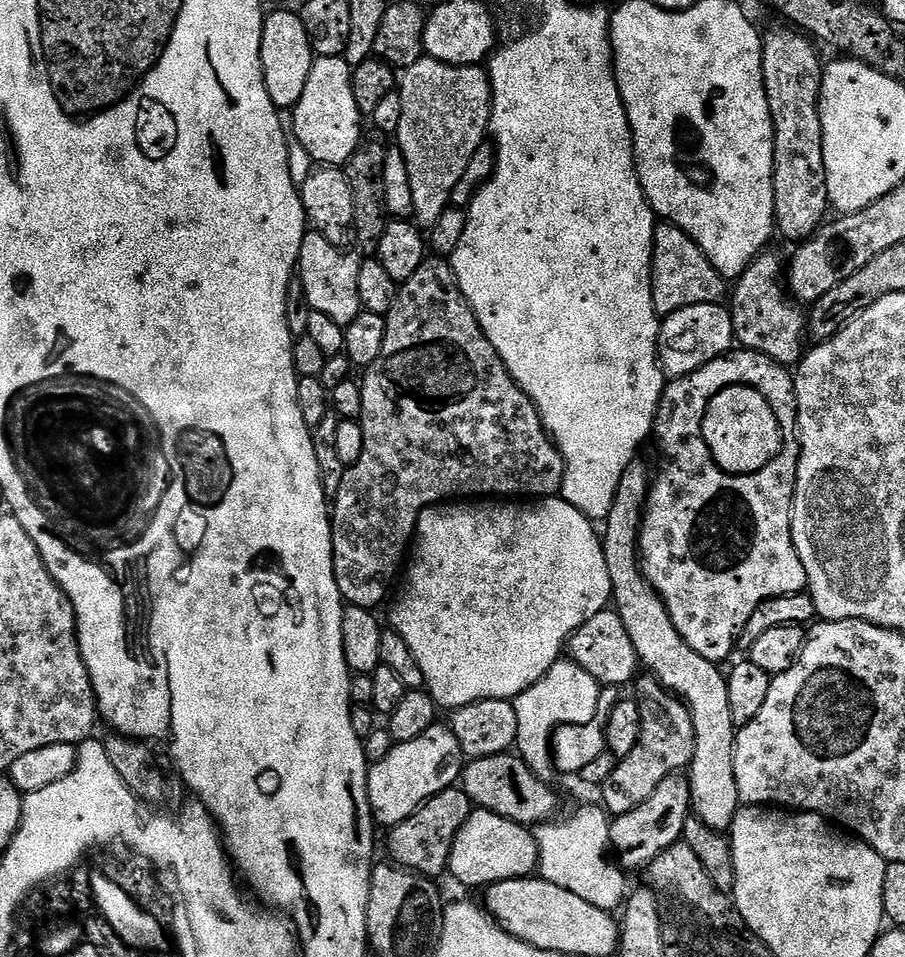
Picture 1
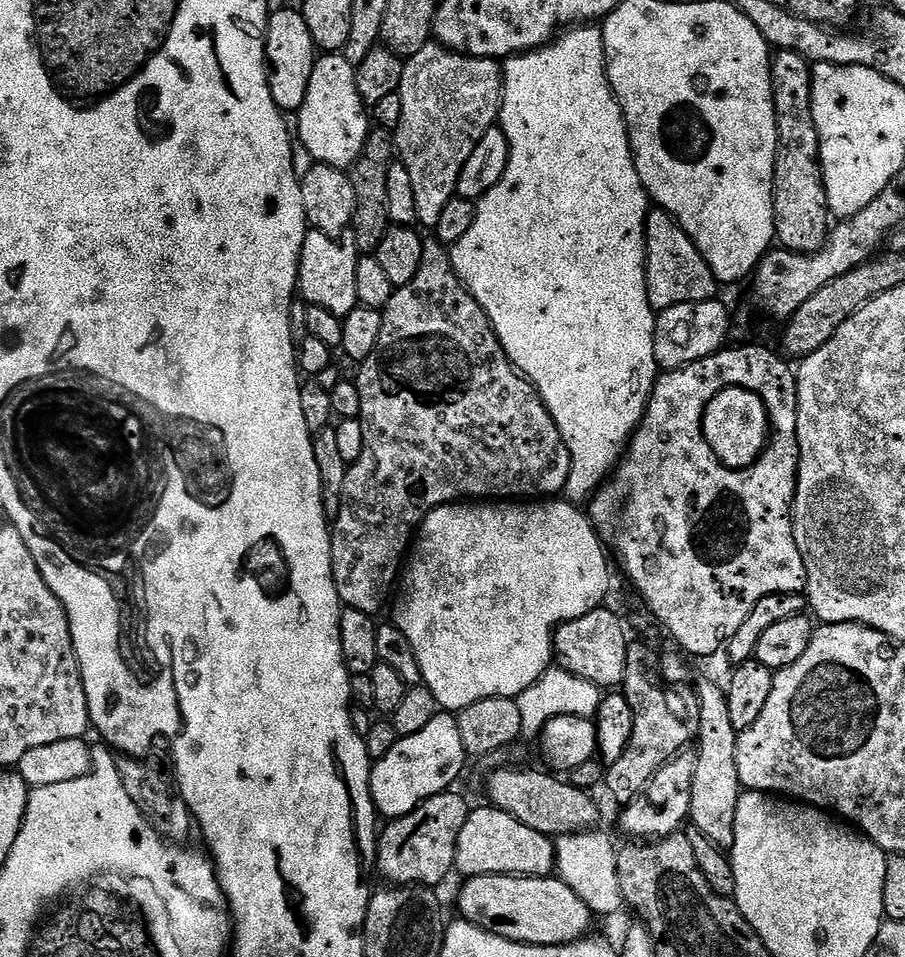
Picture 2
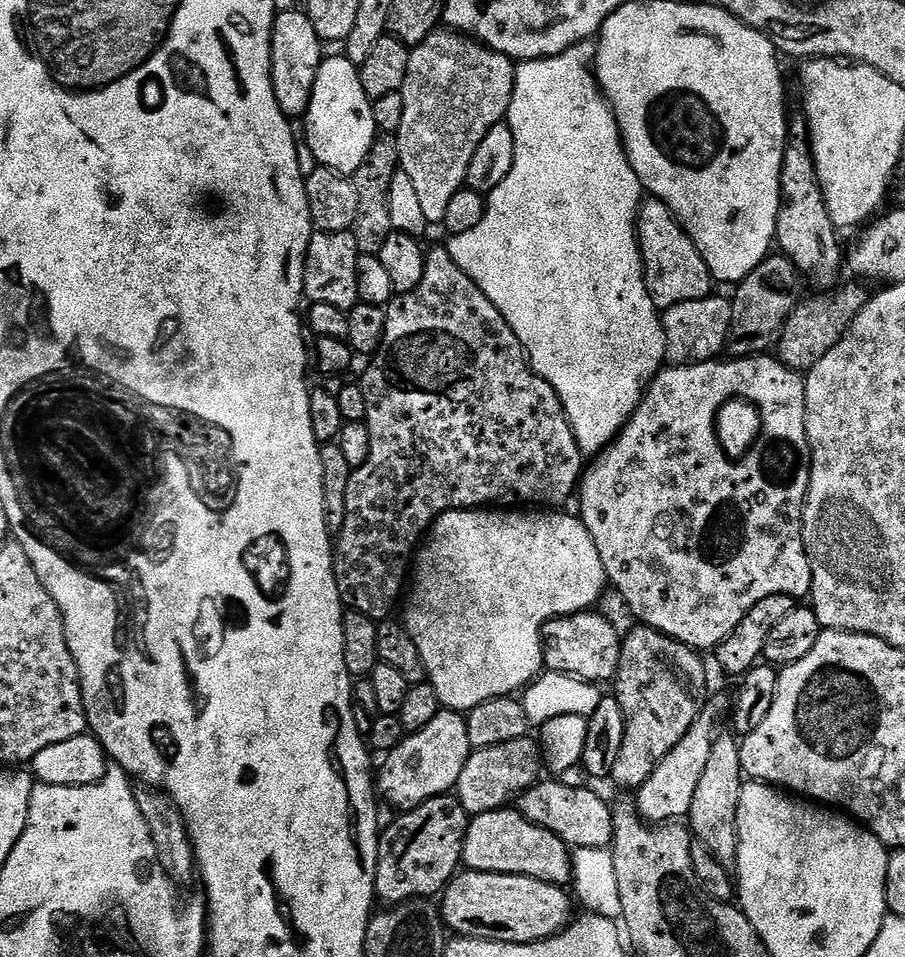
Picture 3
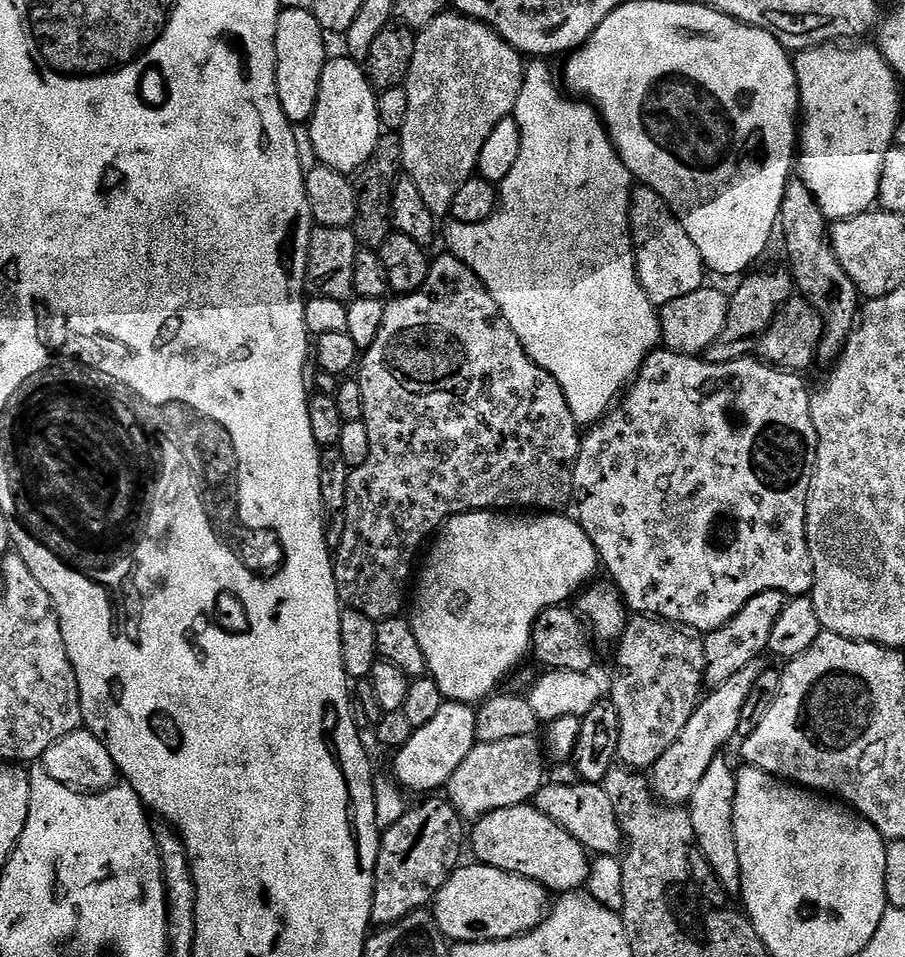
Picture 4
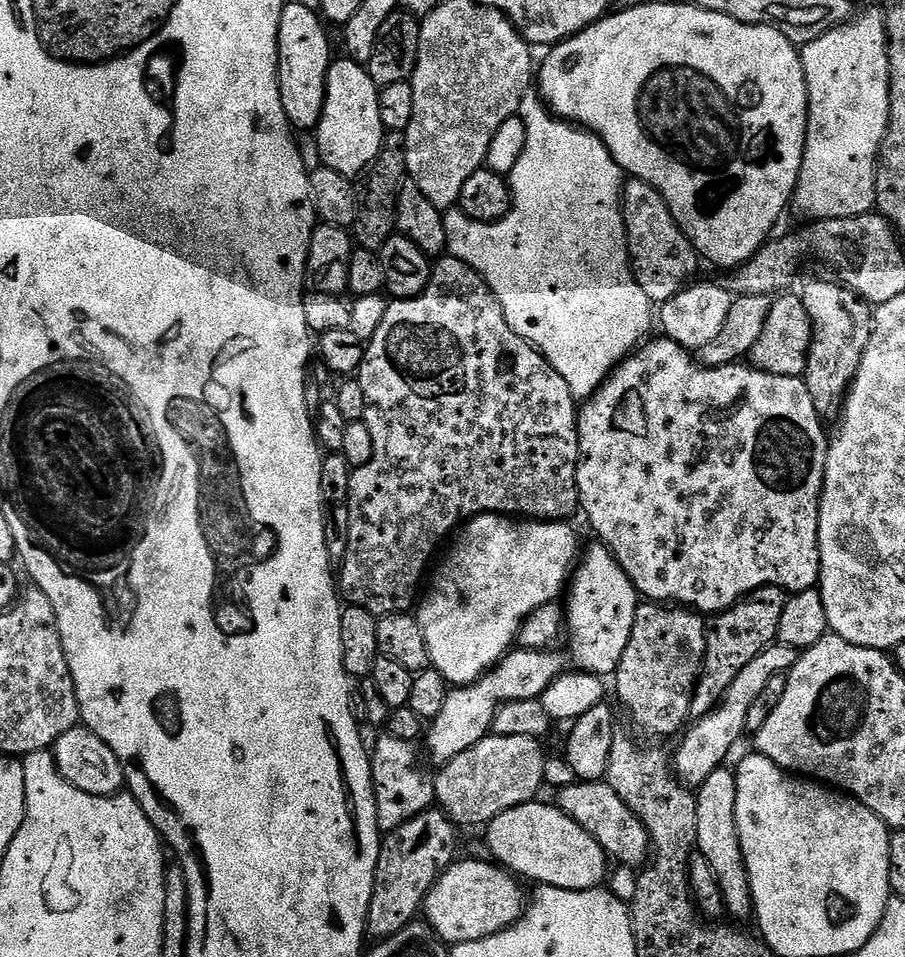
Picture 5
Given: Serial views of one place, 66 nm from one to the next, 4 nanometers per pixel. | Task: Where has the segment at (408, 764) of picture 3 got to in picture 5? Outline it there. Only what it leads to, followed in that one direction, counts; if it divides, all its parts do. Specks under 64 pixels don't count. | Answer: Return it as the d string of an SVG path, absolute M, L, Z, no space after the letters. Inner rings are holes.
M512 650L492 668L486 675L472 684L456 686L449 691L446 703L442 706L442 714L431 721L426 732L428 752L436 766L443 766L457 758L466 750L470 750L492 731L494 714L506 702L519 700L534 700L543 697L544 692L559 676L566 671L564 660L559 651L530 652L527 650Z

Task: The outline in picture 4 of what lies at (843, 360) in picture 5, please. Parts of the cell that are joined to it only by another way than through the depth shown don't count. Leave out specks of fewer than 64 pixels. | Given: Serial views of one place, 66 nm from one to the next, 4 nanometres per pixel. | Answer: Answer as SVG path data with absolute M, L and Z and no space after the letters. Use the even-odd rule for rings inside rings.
M799 178L788 181L780 207L778 228L781 233L784 231L784 248L788 251L786 264L792 273L795 291L808 300L810 306L814 306L816 313L824 319L819 363L831 365L840 359L841 352L848 345L848 339L852 337L862 312L862 297L834 254L830 221L822 214L818 202Z

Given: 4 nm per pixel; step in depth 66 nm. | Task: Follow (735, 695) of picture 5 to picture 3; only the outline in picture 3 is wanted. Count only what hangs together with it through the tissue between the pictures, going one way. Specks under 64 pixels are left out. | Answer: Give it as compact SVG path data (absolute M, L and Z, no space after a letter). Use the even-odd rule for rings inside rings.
M710 700L701 707L694 726L686 730L686 738L682 738L682 742L678 742L678 746L674 746L674 750L670 750L670 754L666 754L662 762L658 762L654 774L650 774L650 778L646 778L646 782L635 793L636 809L649 824L676 822L688 815L690 802L694 802L694 794L698 791L698 781L702 779L702 774L706 770L706 761L710 759L712 741L718 735L716 719L723 712L725 715L730 708L729 701Z

